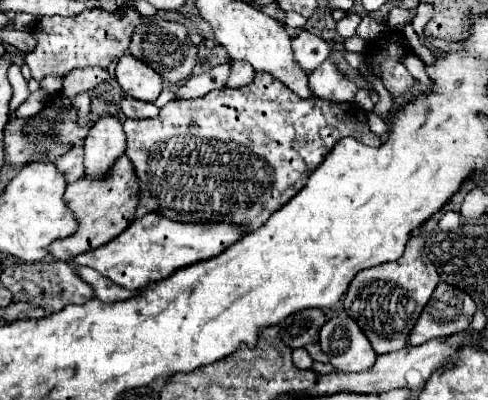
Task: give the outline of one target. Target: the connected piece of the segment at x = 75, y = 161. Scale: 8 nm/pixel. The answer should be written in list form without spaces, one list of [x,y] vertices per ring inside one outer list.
[[[75,146],[71,150],[67,150],[65,154],[61,154],[55,160],[55,166],[61,170],[61,174],[65,174],[67,182],[75,182],[85,174],[85,166],[83,166],[83,148]]]

